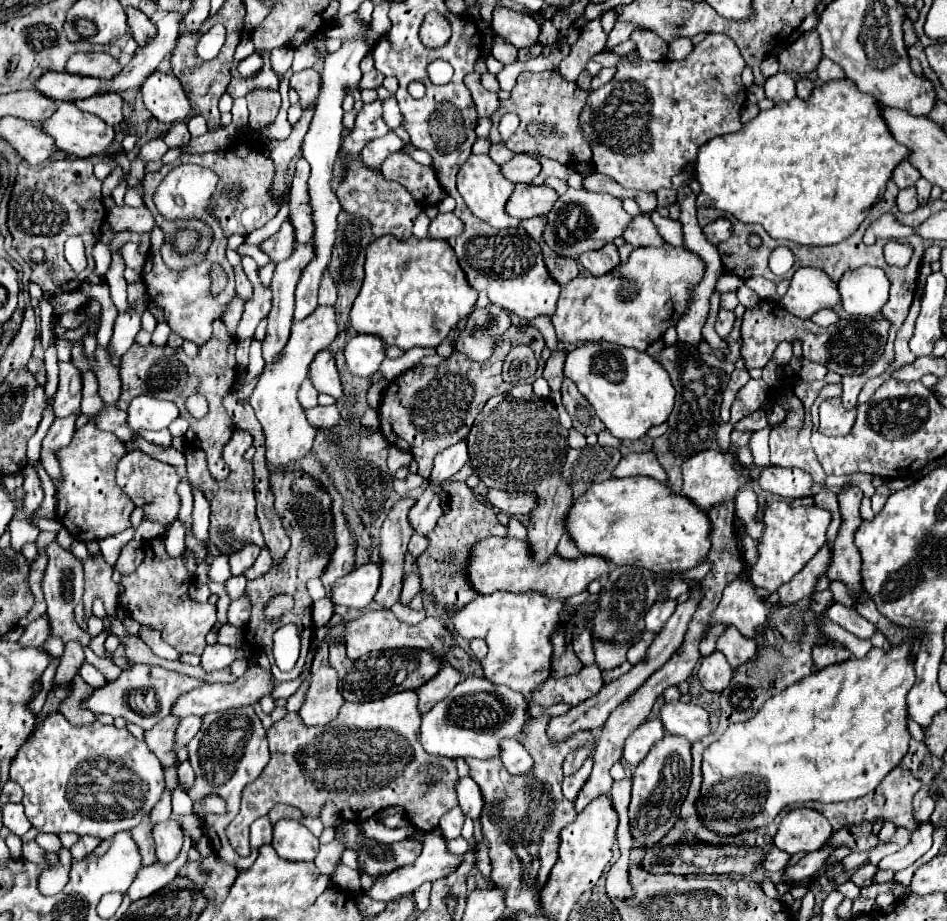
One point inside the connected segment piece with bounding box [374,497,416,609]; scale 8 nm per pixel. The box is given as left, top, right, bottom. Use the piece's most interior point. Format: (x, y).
(396, 532)

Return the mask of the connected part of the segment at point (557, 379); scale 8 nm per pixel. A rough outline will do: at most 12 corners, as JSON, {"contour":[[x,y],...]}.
{"contour":[[552,353],[546,363],[544,379],[552,391],[560,391],[564,359]]}

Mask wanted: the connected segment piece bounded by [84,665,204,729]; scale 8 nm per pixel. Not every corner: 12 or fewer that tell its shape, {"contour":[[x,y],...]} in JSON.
{"contour":[[132,665],[84,705],[152,729],[204,681]]}

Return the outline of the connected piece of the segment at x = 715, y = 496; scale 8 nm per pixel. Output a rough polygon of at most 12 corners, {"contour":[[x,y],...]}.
{"contour":[[728,453],[684,461],[682,495],[700,509],[734,499],[750,479]]}

